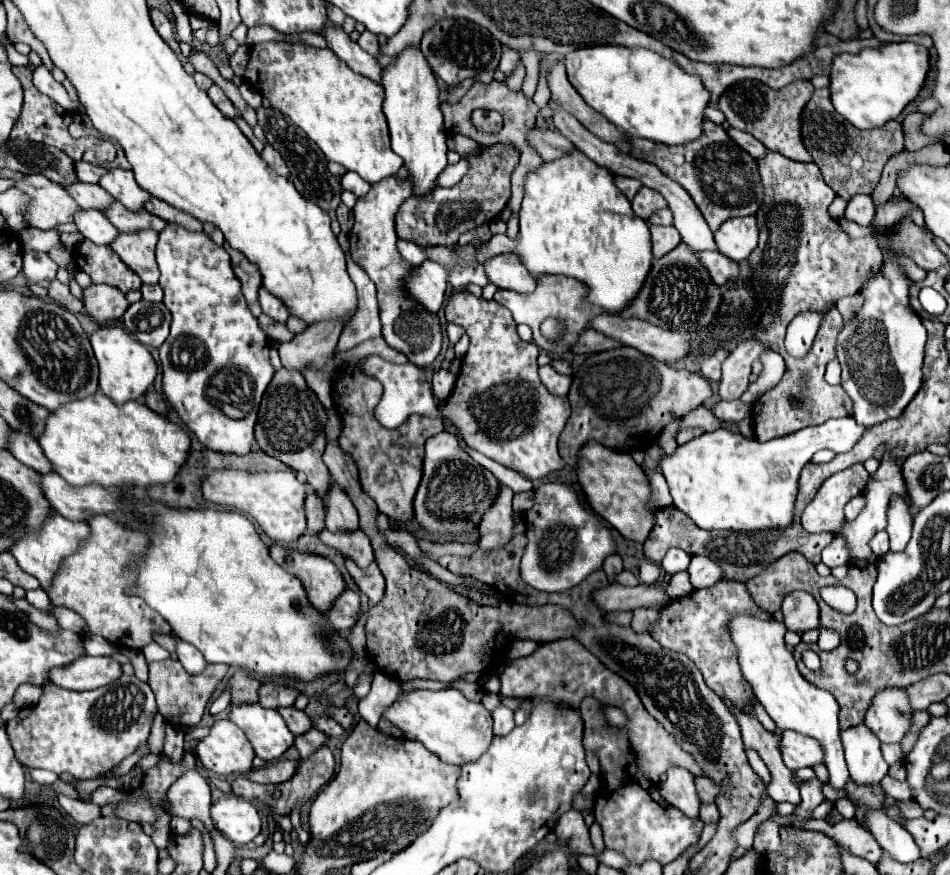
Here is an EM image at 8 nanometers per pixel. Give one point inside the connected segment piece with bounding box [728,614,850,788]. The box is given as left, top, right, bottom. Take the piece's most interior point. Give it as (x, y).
(793, 703)

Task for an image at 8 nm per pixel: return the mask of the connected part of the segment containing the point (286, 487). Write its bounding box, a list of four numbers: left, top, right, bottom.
[202,470,306,544]

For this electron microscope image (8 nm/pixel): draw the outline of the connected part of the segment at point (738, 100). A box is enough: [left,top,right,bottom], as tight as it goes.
[718,80,814,162]

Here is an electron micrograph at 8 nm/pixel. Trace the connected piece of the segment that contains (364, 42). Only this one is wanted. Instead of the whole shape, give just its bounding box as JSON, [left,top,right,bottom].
[358,30,380,56]

